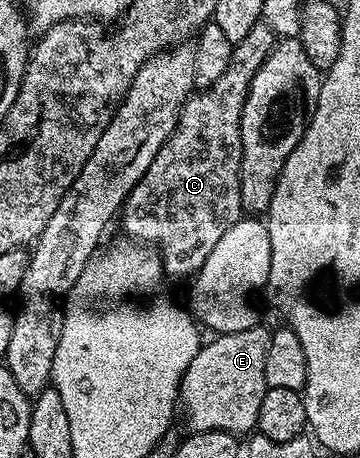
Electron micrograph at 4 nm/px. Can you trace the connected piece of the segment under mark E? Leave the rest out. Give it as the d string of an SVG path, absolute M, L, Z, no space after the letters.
M256 326L249 330L237 330L237 334L216 335L211 341L200 347L199 353L189 362L189 370L185 370L183 381L179 387L179 404L181 416L187 419L191 432L222 432L250 433L256 427L261 402L268 390L265 382L265 350L269 350L272 329Z

